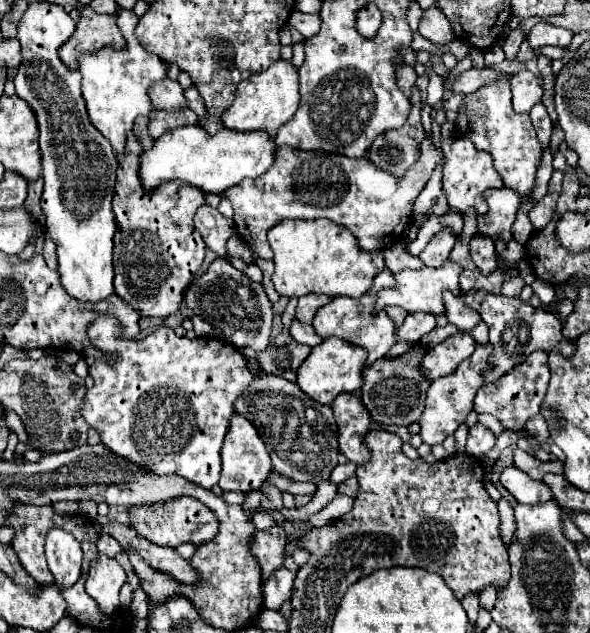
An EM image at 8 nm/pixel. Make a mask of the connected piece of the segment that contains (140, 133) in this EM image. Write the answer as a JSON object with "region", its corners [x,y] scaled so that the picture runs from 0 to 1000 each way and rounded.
{"region":[[[234,185],[234,191],[227,191],[227,213],[244,235],[251,235],[251,229],[258,226],[258,220],[251,216],[247,197],[251,197],[251,185]]]}

